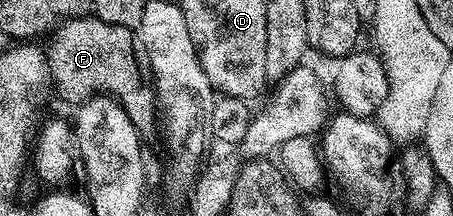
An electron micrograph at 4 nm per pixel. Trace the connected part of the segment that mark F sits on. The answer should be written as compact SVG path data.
M76 19L60 28L54 37L55 42L49 48L49 60L56 94L59 92L69 104L79 107L96 95L101 95L101 85L107 81L107 93L113 91L113 99L121 95L120 101L125 101L123 109L127 118L135 124L136 130L144 131L154 127L155 111L157 113L154 84L150 85L149 91L139 91L137 77L151 75L151 68L141 56L136 34L132 30L120 25L106 25L94 19Z

